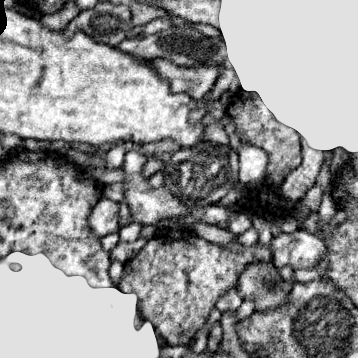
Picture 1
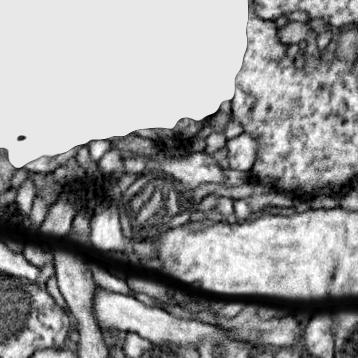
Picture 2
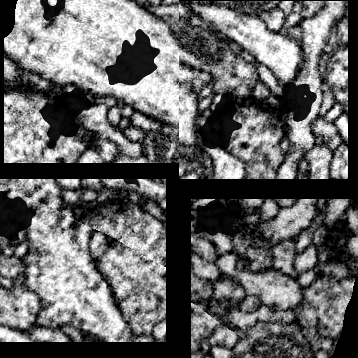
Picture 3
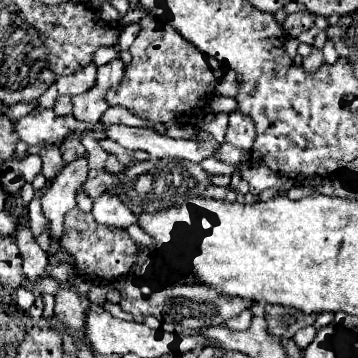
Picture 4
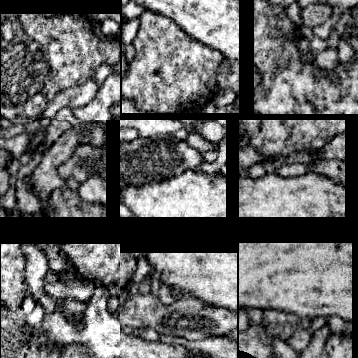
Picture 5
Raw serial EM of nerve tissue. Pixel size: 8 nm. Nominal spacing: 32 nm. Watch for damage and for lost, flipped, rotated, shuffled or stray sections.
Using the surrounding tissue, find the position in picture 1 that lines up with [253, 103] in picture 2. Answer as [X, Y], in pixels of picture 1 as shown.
[87, 260]

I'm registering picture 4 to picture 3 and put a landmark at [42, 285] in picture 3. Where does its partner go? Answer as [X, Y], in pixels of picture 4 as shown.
[259, 20]

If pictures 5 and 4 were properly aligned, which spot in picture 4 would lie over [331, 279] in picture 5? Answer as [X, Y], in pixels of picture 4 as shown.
[337, 275]

